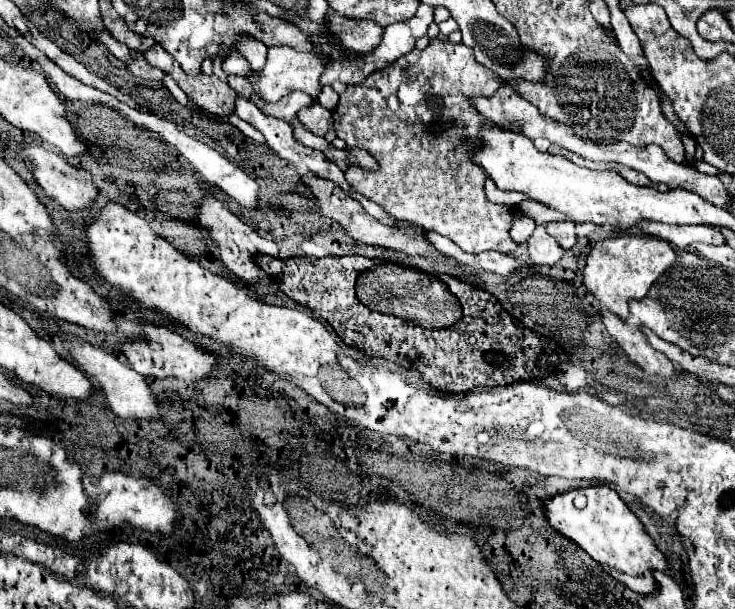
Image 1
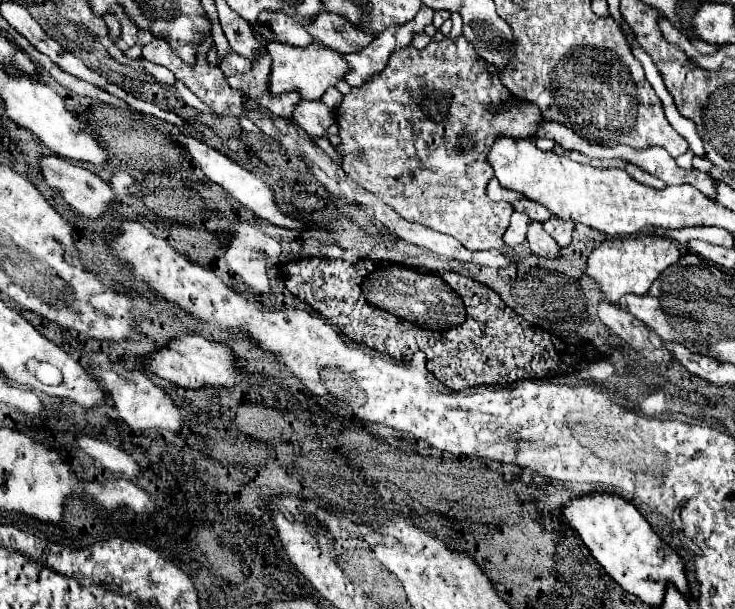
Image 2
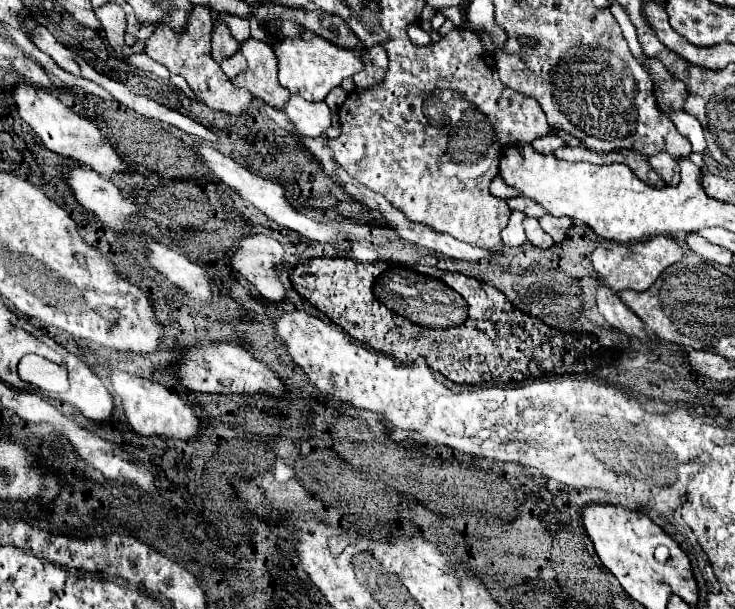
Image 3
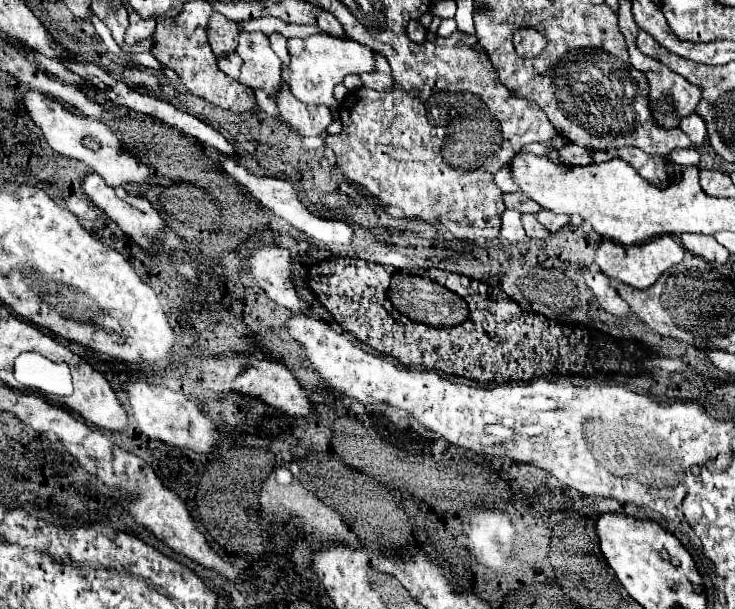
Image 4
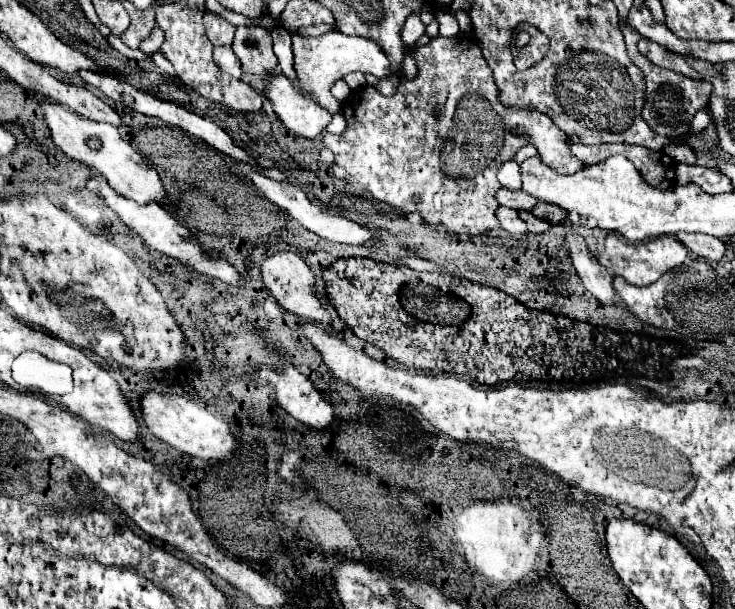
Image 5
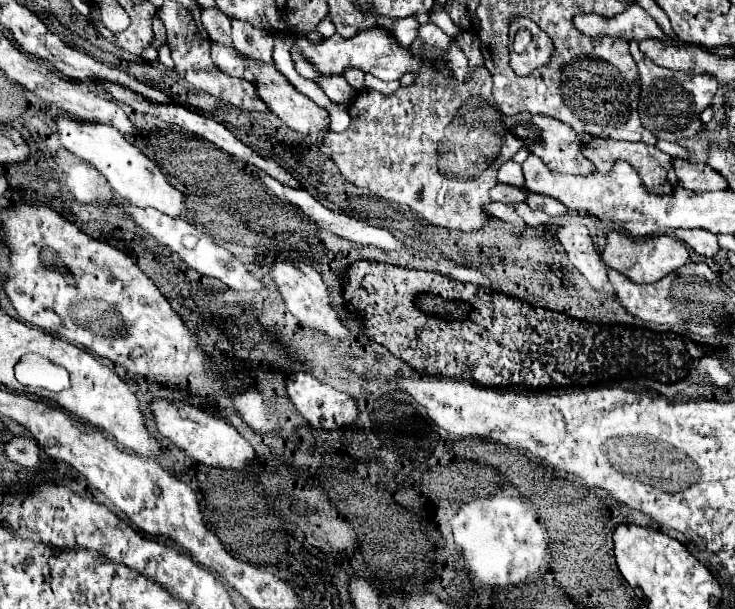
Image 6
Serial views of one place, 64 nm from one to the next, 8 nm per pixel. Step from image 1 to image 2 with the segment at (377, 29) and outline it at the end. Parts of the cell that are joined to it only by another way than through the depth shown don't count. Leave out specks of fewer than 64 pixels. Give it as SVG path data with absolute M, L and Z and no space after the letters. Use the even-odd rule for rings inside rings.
M330 12L318 14L312 22L304 22L304 26L324 46L340 54L360 52L376 38L374 32L364 32L360 26L352 26L346 18Z

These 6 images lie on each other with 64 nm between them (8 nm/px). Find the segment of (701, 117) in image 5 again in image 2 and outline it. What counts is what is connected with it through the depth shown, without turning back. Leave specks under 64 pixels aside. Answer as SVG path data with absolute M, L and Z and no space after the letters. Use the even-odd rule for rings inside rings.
M672 98L662 100L662 106L664 106L666 118L668 118L670 124L688 140L690 148L694 150L694 154L696 154L696 156L704 156L704 146L702 146L702 140L700 140L700 136L698 136L698 132L696 132L694 122L688 120L688 118L684 118L684 116L678 112L678 108L674 106L674 100L672 100Z

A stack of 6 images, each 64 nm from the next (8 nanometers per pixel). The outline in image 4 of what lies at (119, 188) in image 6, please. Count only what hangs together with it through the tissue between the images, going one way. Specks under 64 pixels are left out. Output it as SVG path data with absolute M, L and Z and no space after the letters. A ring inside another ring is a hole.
M24 90L22 94L22 104L26 114L32 118L32 122L42 130L48 146L68 158L76 158L90 166L96 174L100 174L110 186L126 186L126 184L136 184L136 186L146 186L150 170L146 164L138 162L132 154L122 150L120 140L116 138L114 132L108 130L106 124L92 120L88 116L76 114L62 106L58 100L48 98L40 94L38 90Z

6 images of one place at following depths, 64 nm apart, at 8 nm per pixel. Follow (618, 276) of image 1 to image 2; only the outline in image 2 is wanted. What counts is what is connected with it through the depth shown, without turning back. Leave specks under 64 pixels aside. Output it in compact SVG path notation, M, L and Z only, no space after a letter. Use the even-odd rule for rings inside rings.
M636 236L624 240L606 238L596 246L588 256L586 274L598 286L602 298L614 306L620 306L620 298L624 294L644 294L652 286L652 282L676 260L680 252L676 244L662 236Z

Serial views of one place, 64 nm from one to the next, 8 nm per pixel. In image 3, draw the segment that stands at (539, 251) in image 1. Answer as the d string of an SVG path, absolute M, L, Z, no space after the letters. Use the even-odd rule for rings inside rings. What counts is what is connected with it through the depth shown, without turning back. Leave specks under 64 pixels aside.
M526 218L526 220L524 220L524 228L526 228L526 236L528 236L528 240L530 240L532 246L536 246L536 248L540 248L540 250L548 250L548 248L552 248L552 246L556 244L556 242L540 228L540 224L538 224L536 218Z

